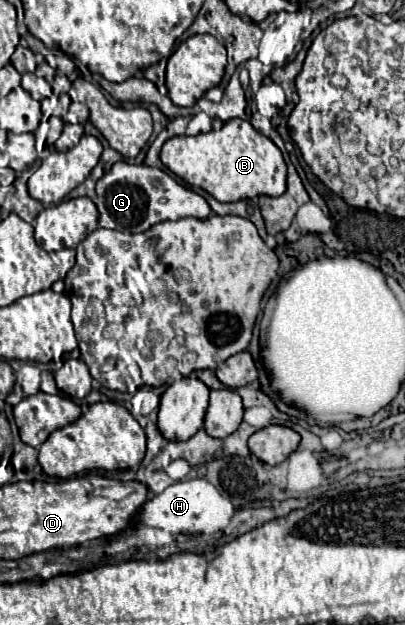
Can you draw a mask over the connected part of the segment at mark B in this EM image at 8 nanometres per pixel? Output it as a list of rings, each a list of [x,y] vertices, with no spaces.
[[[233,118],[225,122],[219,130],[211,130],[207,134],[169,138],[161,148],[161,162],[183,182],[209,192],[219,202],[237,202],[237,200],[247,200],[263,194],[281,196],[287,188],[287,166],[281,150],[267,136],[257,132],[249,124],[249,120],[241,120],[241,118]]]

